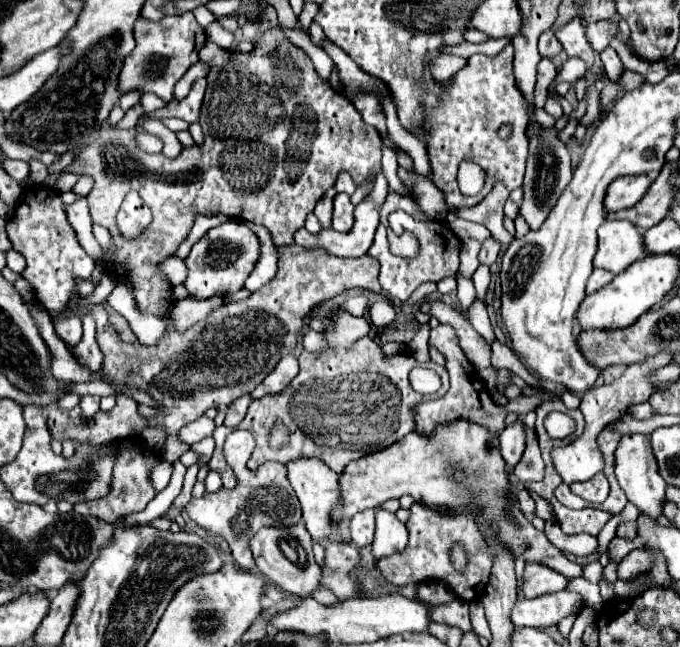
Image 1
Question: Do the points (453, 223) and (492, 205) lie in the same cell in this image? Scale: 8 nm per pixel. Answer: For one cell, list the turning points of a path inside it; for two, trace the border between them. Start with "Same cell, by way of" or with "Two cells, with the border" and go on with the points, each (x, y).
Two cells, with the border (449, 214), (453, 214), (453, 216), (456, 216), (460, 219), (465, 219), (483, 225), (491, 233), (491, 236)

